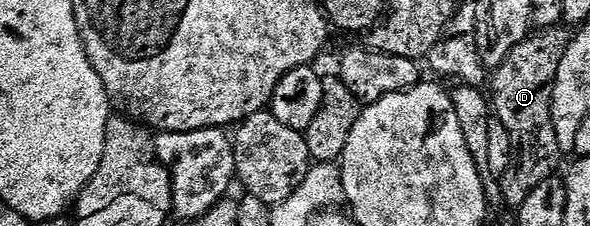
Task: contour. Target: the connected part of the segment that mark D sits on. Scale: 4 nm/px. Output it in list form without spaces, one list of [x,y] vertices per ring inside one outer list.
[[[568,27],[542,28],[526,36],[507,58],[497,68],[492,69],[491,84],[491,112],[503,126],[507,126],[507,134],[511,134],[511,166],[499,178],[501,181],[501,195],[504,203],[510,204],[513,210],[521,208],[527,202],[527,194],[539,186],[539,182],[547,182],[558,171],[557,163],[561,160],[563,149],[559,138],[555,134],[553,121],[553,84],[563,62],[563,54],[567,54],[567,46],[573,41],[574,33]]]

